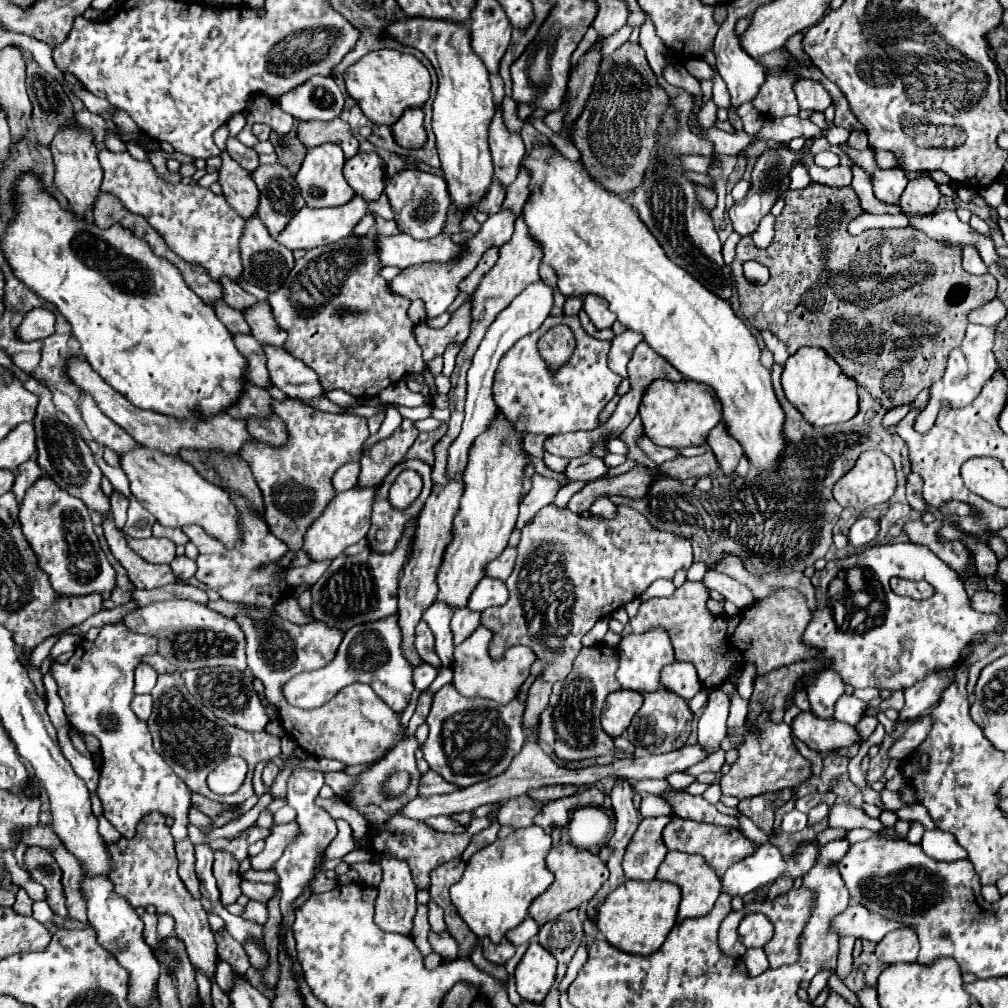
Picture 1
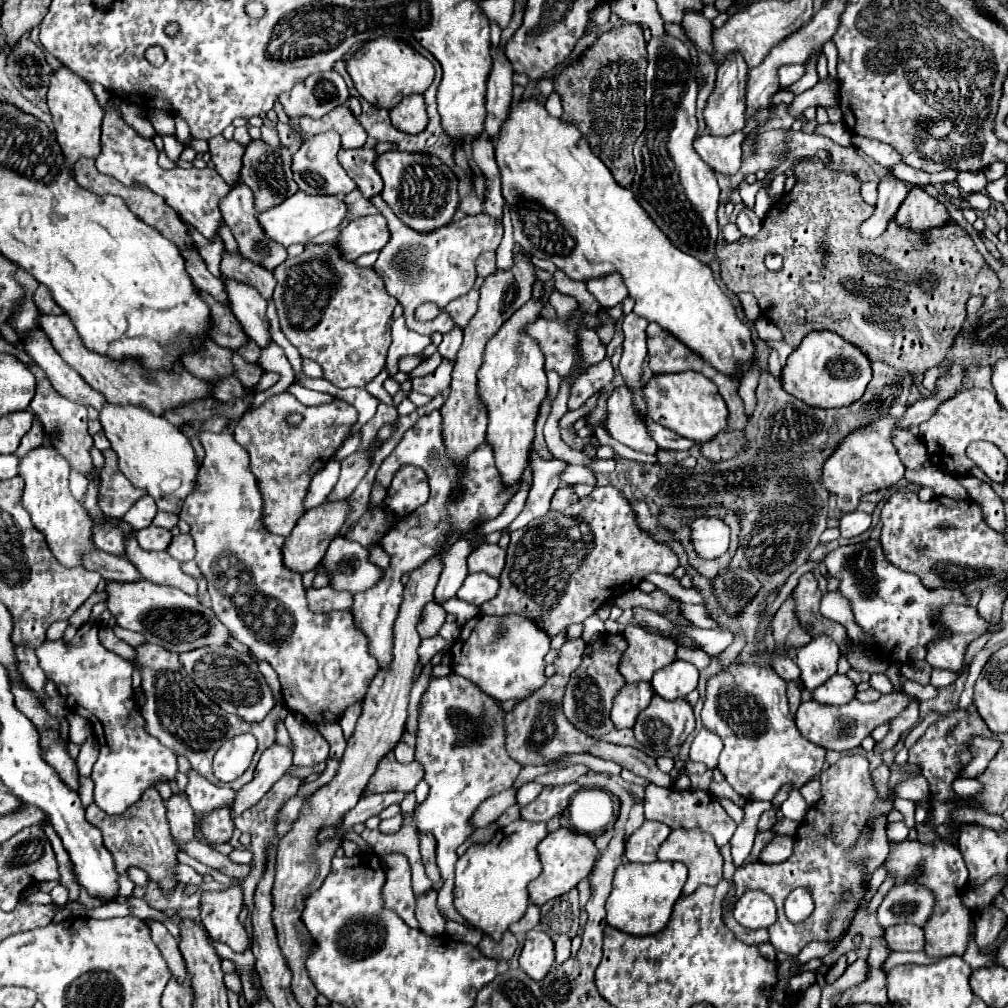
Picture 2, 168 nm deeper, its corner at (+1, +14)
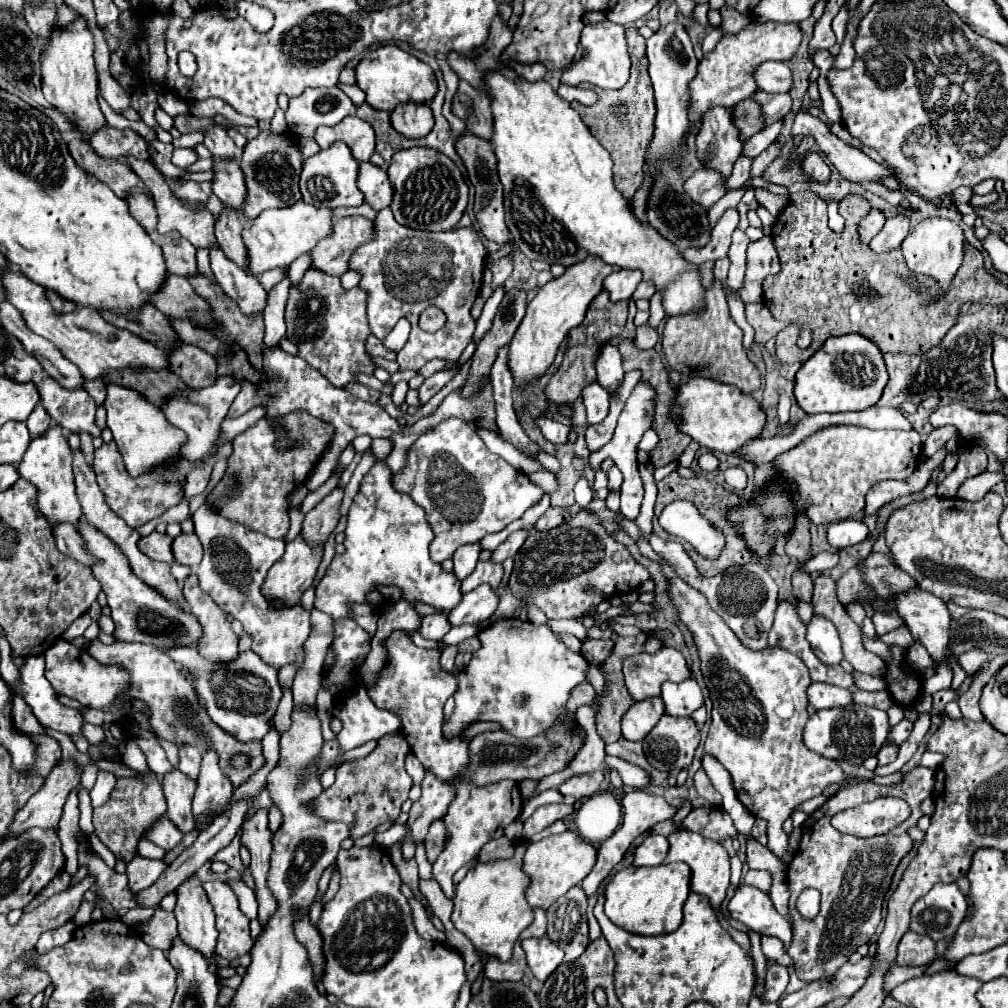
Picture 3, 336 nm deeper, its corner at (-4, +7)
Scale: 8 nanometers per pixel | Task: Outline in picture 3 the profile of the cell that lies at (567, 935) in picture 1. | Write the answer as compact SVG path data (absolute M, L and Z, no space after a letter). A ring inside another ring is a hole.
M581 887L569 889L567 895L559 897L559 901L555 901L547 909L547 919L549 919L549 923L547 923L547 937L565 951L565 961L575 961L585 951L585 947L589 943L585 911L587 911L587 895L583 893Z

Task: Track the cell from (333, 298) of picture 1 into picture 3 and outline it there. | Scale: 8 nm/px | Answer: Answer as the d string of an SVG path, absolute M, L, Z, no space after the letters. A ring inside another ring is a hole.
M307 269L303 279L297 285L291 285L289 299L285 307L285 323L287 323L287 339L299 347L299 357L303 357L311 367L319 369L325 379L329 379L335 387L345 387L351 381L357 381L357 375L373 375L377 365L373 357L365 351L365 341L371 335L367 321L367 291L361 287L343 289L339 277L331 277L319 269Z

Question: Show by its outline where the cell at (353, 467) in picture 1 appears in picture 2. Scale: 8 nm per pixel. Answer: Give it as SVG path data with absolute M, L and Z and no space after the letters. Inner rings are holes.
M330 460L314 478L312 478L312 484L310 484L310 490L306 494L306 510L322 504L326 500L326 496L332 492L334 484L338 482L338 476L340 476L340 462L336 460Z

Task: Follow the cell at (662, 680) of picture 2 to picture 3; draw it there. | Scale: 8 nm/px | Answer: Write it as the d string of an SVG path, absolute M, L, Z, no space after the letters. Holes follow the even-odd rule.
M693 677L681 683L665 681L661 685L661 699L665 701L665 713L673 717L691 717L691 713L703 705L701 687Z

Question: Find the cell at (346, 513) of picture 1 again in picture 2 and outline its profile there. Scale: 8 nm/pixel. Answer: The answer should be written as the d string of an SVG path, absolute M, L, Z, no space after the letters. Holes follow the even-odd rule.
M336 502L336 504L320 504L316 508L310 508L308 512L302 514L298 520L298 526L286 536L286 546L282 548L284 562L288 570L294 570L298 574L310 572L316 568L316 564L322 560L322 556L328 550L328 544L332 538L340 532L340 528L346 524L346 514L348 514L348 504L346 502Z

